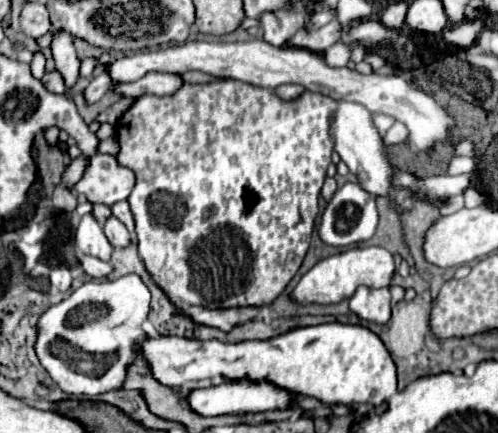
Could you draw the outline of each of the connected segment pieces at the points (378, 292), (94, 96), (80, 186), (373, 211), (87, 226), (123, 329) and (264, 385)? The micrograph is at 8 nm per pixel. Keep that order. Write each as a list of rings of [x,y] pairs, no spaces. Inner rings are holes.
[[[359,286],[355,290],[355,294],[349,298],[349,308],[361,320],[375,322],[375,324],[385,324],[389,320],[389,316],[391,316],[389,300],[391,300],[389,288]]]
[[[107,72],[99,74],[99,76],[93,78],[93,80],[87,84],[87,88],[83,90],[85,102],[87,102],[87,104],[95,104],[95,102],[99,102],[101,96],[109,90],[109,86],[111,86],[111,78],[109,78],[109,74],[107,74]]]
[[[95,154],[87,158],[85,172],[71,190],[85,196],[89,202],[113,204],[127,198],[133,182],[135,176],[131,170],[119,166],[111,154]]]
[[[347,182],[343,188],[335,192],[331,202],[327,204],[323,218],[321,218],[321,228],[319,236],[323,242],[331,246],[347,246],[347,244],[357,244],[369,240],[379,224],[379,214],[377,214],[377,204],[371,194],[367,194],[359,184]]]
[[[85,214],[81,218],[81,224],[75,230],[75,248],[79,248],[83,254],[95,256],[99,260],[109,260],[113,246],[105,238],[101,224],[91,218],[91,214]]]
[[[135,274],[121,276],[117,280],[101,280],[87,282],[77,288],[67,300],[51,306],[39,320],[39,336],[37,336],[37,354],[45,370],[59,384],[59,388],[73,396],[95,396],[111,390],[119,390],[129,374],[129,366],[145,362],[143,344],[149,338],[143,330],[143,322],[149,318],[151,310],[151,292],[143,284],[143,280]]]
[[[229,382],[219,386],[207,386],[199,390],[191,390],[187,396],[191,408],[203,416],[217,416],[217,414],[247,414],[247,412],[263,412],[263,410],[275,410],[275,408],[287,408],[291,406],[291,394],[287,390],[281,390],[277,386],[271,386],[269,382]]]

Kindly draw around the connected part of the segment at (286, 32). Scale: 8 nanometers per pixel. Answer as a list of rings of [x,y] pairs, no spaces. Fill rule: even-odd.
[[[295,2],[293,10],[277,10],[277,12],[265,12],[259,18],[263,40],[273,46],[285,46],[287,40],[303,28],[307,22],[307,14],[303,14],[303,2]]]

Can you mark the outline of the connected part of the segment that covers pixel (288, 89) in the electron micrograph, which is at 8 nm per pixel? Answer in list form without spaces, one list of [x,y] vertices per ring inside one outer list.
[[[281,84],[281,86],[277,88],[277,94],[279,94],[279,98],[283,98],[283,100],[297,98],[297,96],[303,94],[303,92],[305,92],[305,88],[299,86],[299,84]]]

